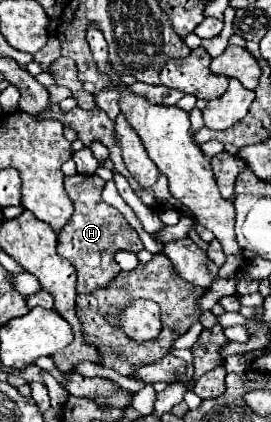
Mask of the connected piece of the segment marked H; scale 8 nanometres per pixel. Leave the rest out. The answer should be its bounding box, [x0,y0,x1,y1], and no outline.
[60,173,144,293]

